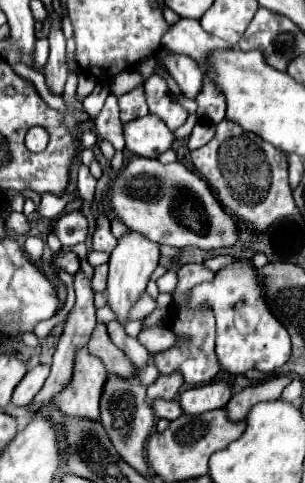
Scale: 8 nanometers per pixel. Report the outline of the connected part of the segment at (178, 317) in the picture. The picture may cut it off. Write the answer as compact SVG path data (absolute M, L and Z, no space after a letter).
M180 265L176 269L176 275L178 275L178 285L172 293L172 305L174 305L174 311L168 319L168 329L176 335L176 343L166 349L166 351L160 351L154 355L154 365L160 373L180 373L184 377L184 383L188 385L204 385L204 383L210 383L216 373L220 371L220 363L214 355L214 335L216 335L216 329L214 329L214 311L208 307L208 305L198 305L198 307L190 307L188 305L188 293L204 283L204 281L212 281L214 279L214 271L210 271L208 267L204 265Z

